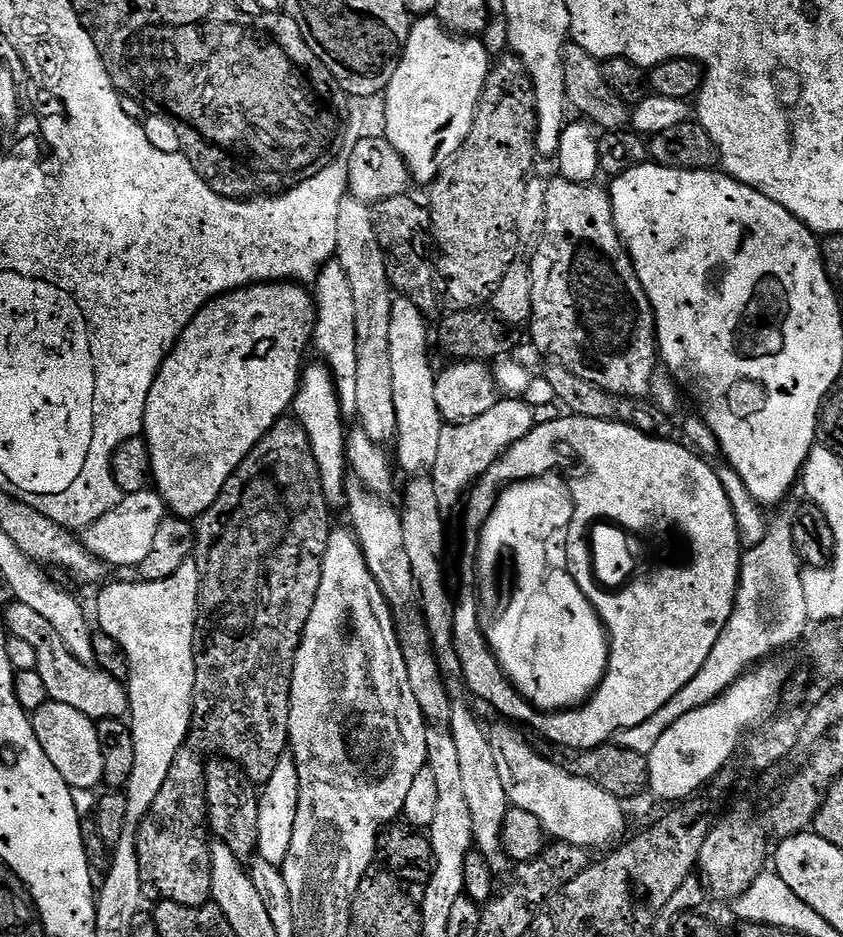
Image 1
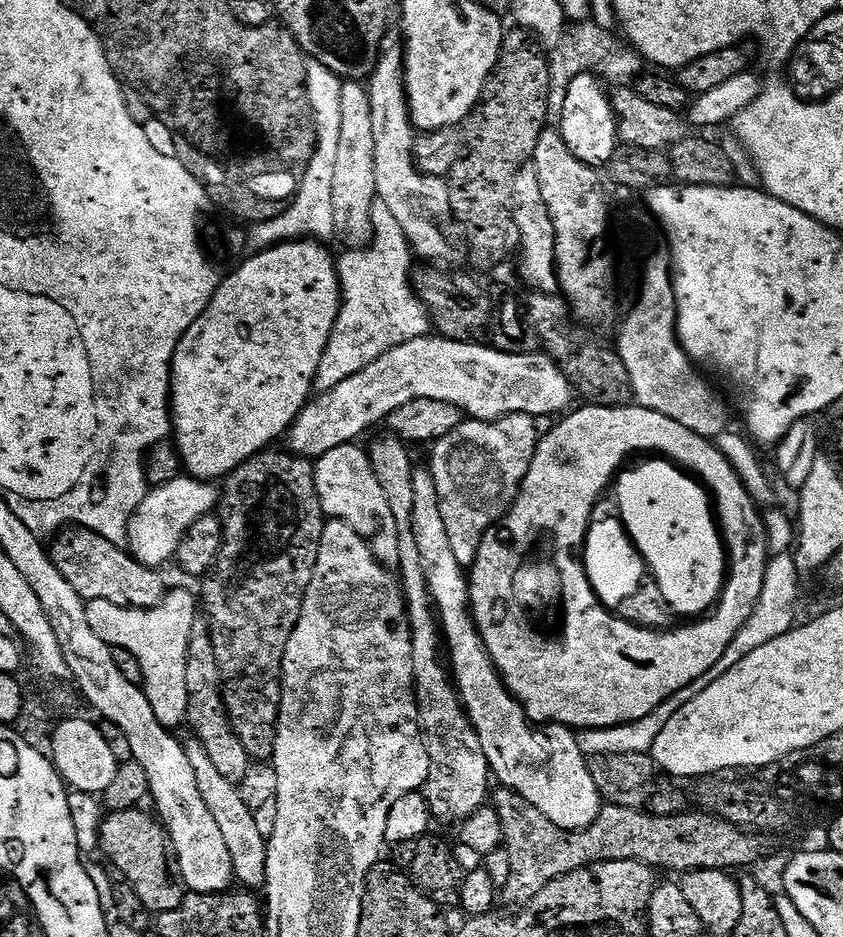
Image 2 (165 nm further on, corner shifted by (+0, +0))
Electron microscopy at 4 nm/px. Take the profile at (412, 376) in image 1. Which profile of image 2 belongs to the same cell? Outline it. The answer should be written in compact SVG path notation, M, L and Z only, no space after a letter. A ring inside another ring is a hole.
M417 467L414 471L414 542L418 545L418 554L422 557L422 574L426 574L426 582L428 583L428 593L434 603L434 610L438 615L439 625L442 627L442 638L446 643L446 652L450 659L450 670L453 679L456 682L456 691L460 693L460 700L464 703L464 709L468 712L468 717L472 719L474 730L478 734L478 738L482 742L482 750L486 754L486 762L490 769L491 775L500 779L499 783L505 788L514 790L522 798L526 798L526 802L530 802L530 806L538 806L538 810L542 810L542 814L546 814L546 818L550 818L550 822L554 822L554 826L562 826L566 830L574 830L579 832L582 828L589 828L600 813L602 807L602 797L598 786L594 786L594 778L590 778L590 770L588 769L588 761L584 751L578 746L576 741L577 733L571 728L565 728L563 724L537 724L529 720L527 714L524 713L524 707L515 700L510 694L510 690L504 684L504 680L500 677L500 671L494 666L494 662L490 658L490 654L486 650L486 646L480 637L480 631L476 629L476 623L472 617L472 607L468 605L468 585L469 577L466 575L466 569L460 565L458 558L454 558L454 550L450 547L450 537L446 531L444 519L442 519L442 506L438 506L438 486L434 486L434 478L432 477L431 467Z

